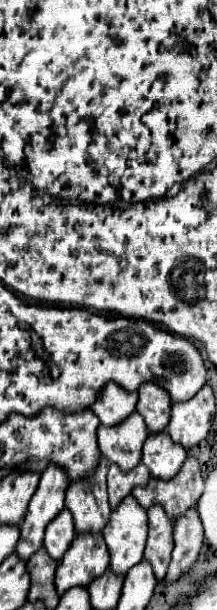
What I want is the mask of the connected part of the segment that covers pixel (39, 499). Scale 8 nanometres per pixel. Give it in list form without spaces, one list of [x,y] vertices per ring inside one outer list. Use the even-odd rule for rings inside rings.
[[[46,469],[42,473],[38,489],[28,505],[28,513],[24,515],[24,521],[20,523],[20,539],[16,543],[16,557],[20,557],[20,561],[28,561],[42,547],[46,525],[64,509],[64,489],[66,487],[68,487],[68,481],[64,481],[64,473],[60,473],[60,469]]]

